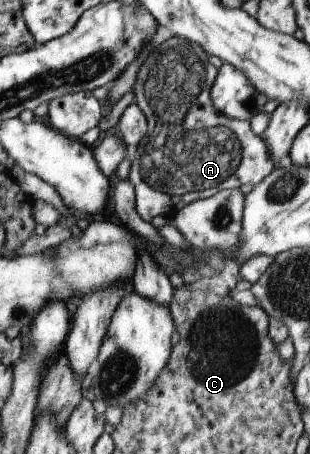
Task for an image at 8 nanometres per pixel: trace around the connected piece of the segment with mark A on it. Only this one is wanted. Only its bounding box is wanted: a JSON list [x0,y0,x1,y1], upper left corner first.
[128,36,275,223]

